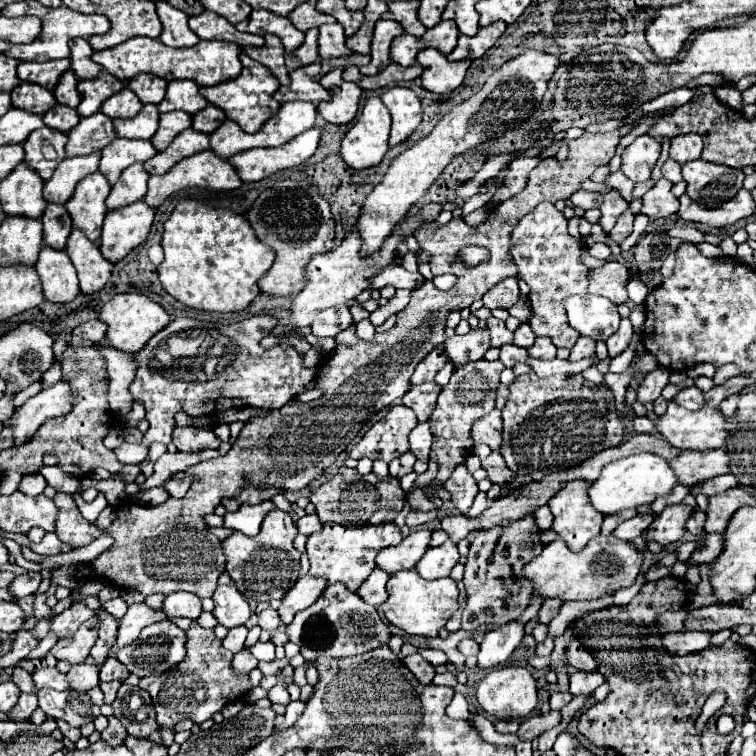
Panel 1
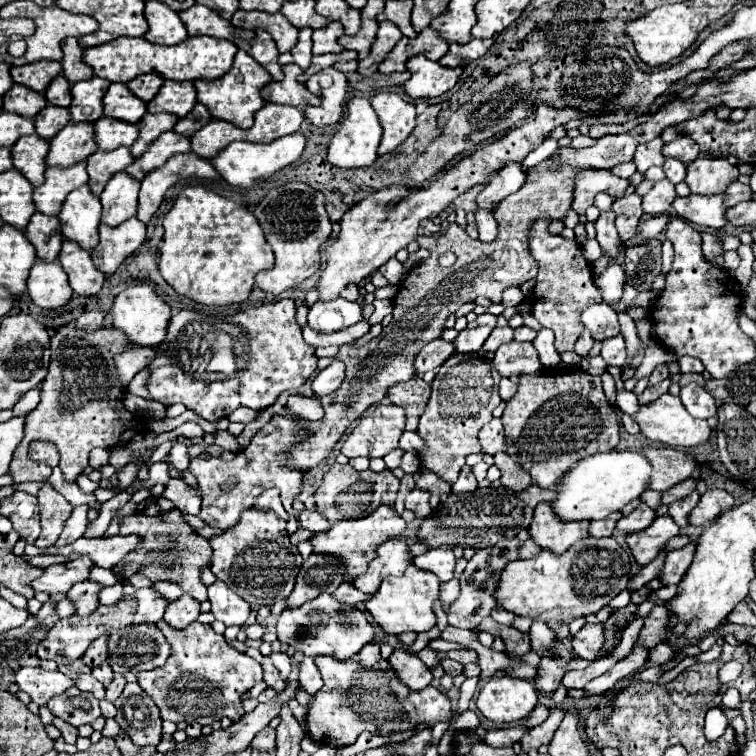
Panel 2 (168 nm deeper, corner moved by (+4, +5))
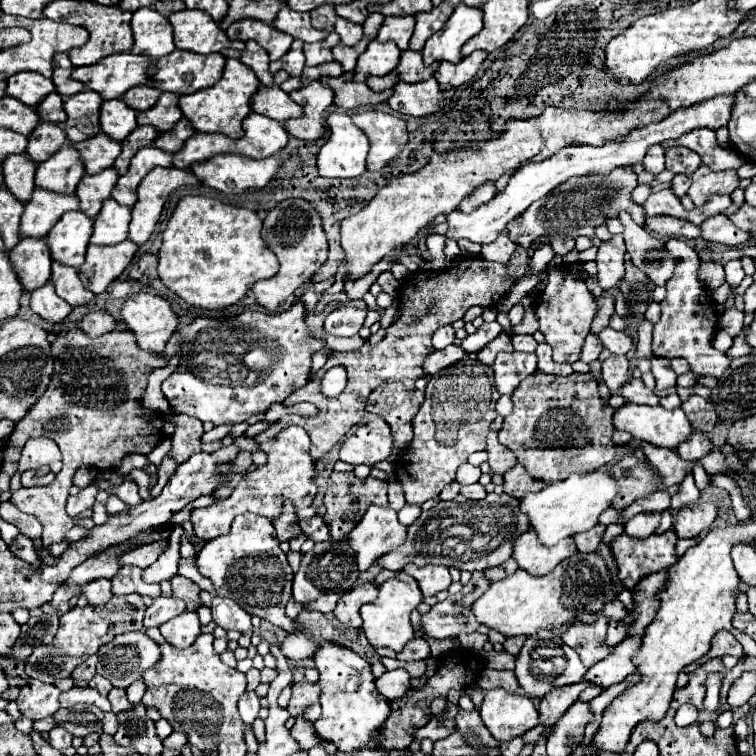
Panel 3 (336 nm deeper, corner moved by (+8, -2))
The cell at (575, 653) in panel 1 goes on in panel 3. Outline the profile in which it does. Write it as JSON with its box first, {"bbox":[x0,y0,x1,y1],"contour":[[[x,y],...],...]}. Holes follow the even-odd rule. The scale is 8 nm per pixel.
{"bbox":[562,615,610,667],"contour":[[[604,615],[596,617],[592,623],[576,621],[562,633],[562,641],[574,651],[578,651],[586,667],[592,667],[592,663],[598,663],[600,659],[604,659],[604,655],[610,653],[610,649],[602,645],[606,629],[608,629],[608,617]]]}

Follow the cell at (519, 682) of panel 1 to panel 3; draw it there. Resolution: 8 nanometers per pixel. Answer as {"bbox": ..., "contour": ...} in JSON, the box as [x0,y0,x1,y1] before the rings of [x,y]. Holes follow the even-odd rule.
{"bbox":[480,689,538,741],"contour":[[[504,689],[484,693],[480,717],[496,741],[512,741],[538,725],[538,711],[532,699]]]}

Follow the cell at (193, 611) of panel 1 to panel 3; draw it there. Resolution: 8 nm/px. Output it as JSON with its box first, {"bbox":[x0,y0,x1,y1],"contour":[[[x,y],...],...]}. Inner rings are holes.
{"bbox":[160,611,200,647],"contour":[[[184,611],[184,615],[178,615],[176,619],[170,619],[168,623],[160,625],[162,637],[174,645],[174,647],[190,647],[196,637],[200,635],[200,621],[194,611]]]}

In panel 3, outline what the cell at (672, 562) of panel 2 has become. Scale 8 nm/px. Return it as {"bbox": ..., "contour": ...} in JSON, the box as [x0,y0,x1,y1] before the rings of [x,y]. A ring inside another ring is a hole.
{"bbox":[628,571,666,637],"contour":[[[666,571],[656,573],[656,575],[646,575],[644,579],[640,579],[640,583],[636,583],[636,587],[632,589],[634,593],[634,609],[630,611],[630,615],[638,615],[636,621],[630,623],[628,627],[628,637],[636,637],[636,635],[644,635],[646,627],[652,623],[660,601],[658,601],[658,591],[664,587],[666,583]]]}

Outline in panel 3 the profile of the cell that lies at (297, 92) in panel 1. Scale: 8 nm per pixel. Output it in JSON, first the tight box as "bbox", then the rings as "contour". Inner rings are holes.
{"bbox":[252,71,304,123],"contour":[[[278,71],[274,75],[274,85],[272,87],[264,87],[264,85],[258,85],[256,93],[252,95],[252,111],[254,113],[260,113],[260,115],[266,115],[266,117],[272,117],[280,123],[288,121],[288,119],[294,119],[294,117],[300,117],[304,111],[300,105],[296,105],[288,93],[284,93],[280,89],[280,83],[286,81],[290,75],[286,71]]]}

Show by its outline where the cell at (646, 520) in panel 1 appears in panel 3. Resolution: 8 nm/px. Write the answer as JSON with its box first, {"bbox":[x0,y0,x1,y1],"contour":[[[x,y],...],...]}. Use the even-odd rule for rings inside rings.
{"bbox":[624,513,660,539],"contour":[[[640,513],[626,523],[624,533],[630,537],[644,539],[650,537],[658,529],[658,525],[660,525],[660,513]]]}

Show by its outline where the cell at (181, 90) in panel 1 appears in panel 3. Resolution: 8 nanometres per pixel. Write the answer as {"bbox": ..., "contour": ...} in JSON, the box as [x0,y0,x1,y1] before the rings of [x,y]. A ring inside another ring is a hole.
{"bbox":[136,93,182,133],"contour":[[[162,93],[152,109],[138,113],[138,117],[136,117],[138,125],[152,125],[158,133],[172,129],[174,123],[182,117],[178,99],[180,97],[176,93]]]}

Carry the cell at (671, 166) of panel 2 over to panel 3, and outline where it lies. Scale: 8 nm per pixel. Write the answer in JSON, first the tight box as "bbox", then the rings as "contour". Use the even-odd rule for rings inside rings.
{"bbox":[672,175,690,197],"contour":[[[676,175],[676,177],[672,179],[672,191],[674,191],[678,197],[686,195],[686,193],[688,193],[688,187],[690,187],[690,177],[686,177],[686,175]]]}

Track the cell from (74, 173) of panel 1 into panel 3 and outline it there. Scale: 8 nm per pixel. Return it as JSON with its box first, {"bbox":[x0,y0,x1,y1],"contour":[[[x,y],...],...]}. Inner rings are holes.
{"bbox":[20,189,78,239],"contour":[[[34,189],[32,199],[24,205],[24,215],[20,221],[20,237],[44,239],[52,225],[66,213],[78,209],[76,195],[56,195],[52,191]]]}

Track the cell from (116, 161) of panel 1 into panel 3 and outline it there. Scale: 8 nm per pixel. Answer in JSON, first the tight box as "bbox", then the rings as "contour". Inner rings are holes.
{"bbox":[76,167,118,219],"contour":[[[112,167],[96,175],[84,175],[84,179],[78,183],[76,189],[76,195],[80,199],[80,211],[94,219],[102,207],[102,201],[110,197],[110,191],[116,185],[116,181],[118,173]]]}

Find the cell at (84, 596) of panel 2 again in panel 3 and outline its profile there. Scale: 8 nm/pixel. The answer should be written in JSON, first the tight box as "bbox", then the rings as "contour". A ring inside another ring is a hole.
{"bbox":[82,579,112,605],"contour":[[[94,579],[90,581],[88,585],[82,587],[82,593],[86,595],[88,599],[88,605],[100,605],[100,603],[106,603],[110,601],[112,597],[112,591],[110,591],[110,579]]]}

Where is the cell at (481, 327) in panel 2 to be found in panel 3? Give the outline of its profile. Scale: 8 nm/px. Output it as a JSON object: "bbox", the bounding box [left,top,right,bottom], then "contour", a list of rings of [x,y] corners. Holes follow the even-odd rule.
{"bbox":[462,321,502,353],"contour":[[[492,321],[492,323],[484,323],[476,333],[468,335],[462,345],[464,345],[464,351],[466,353],[476,353],[480,351],[482,347],[486,347],[492,339],[496,339],[500,333],[502,333],[502,325],[498,321]]]}

